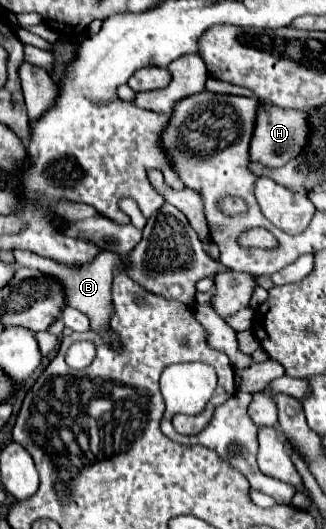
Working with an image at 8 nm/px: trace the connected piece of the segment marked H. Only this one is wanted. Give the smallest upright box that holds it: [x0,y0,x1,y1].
[251,104,307,168]

